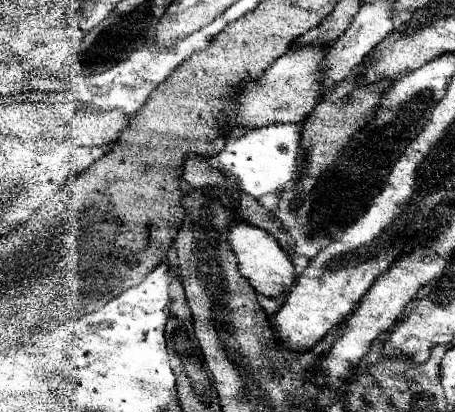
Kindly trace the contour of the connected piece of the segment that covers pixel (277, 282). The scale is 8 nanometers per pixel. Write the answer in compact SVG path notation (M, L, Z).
M236 222L236 226L232 226L228 234L228 240L232 242L232 248L236 250L240 272L244 272L244 276L250 280L256 292L268 298L278 298L286 290L290 290L290 286L296 282L296 268L290 256L282 250L282 246L266 230L246 224L246 222Z

